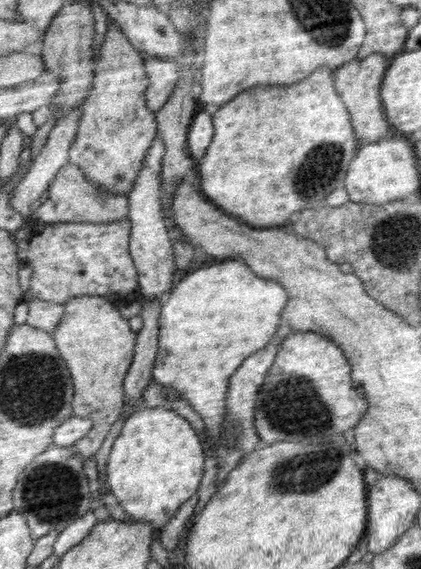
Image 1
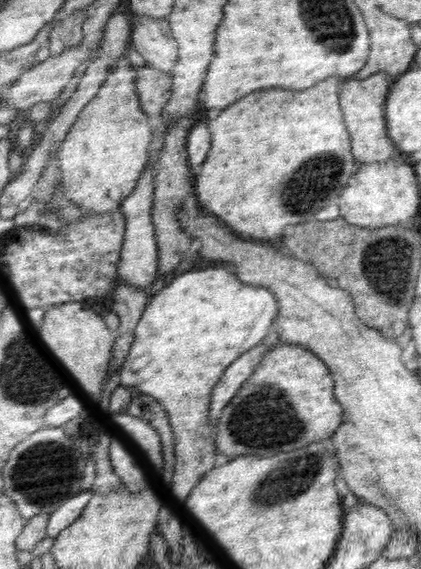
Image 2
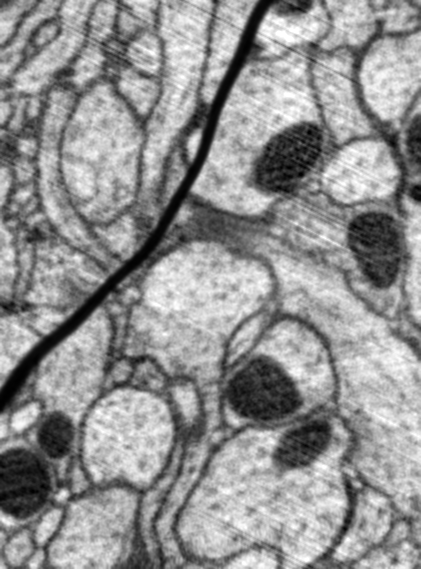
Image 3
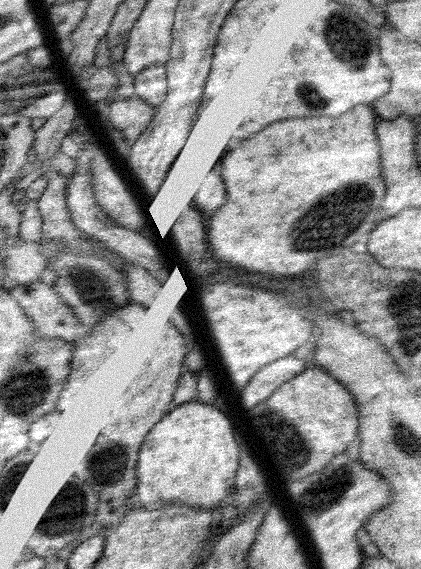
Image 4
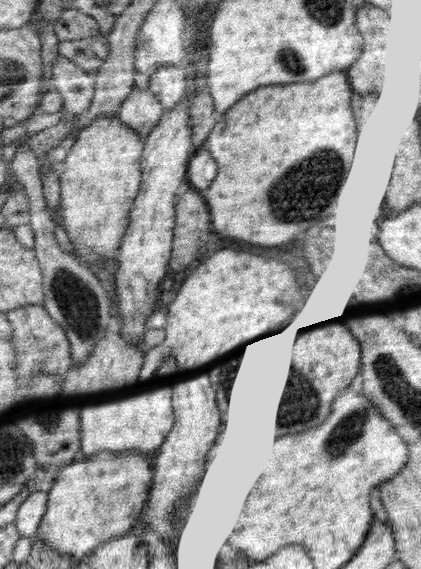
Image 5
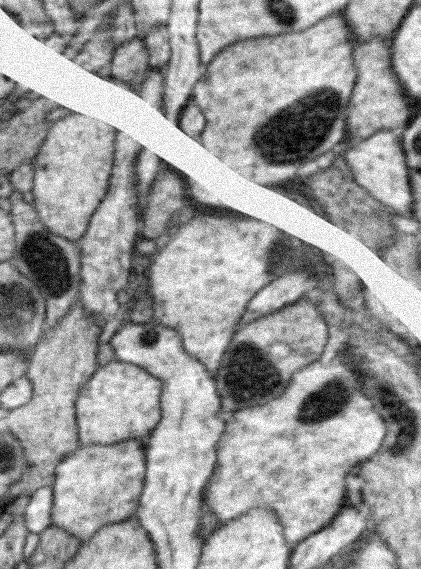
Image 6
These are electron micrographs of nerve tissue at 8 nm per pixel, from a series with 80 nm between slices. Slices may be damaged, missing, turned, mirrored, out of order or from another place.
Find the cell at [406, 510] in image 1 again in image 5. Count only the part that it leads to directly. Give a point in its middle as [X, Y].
[378, 551]

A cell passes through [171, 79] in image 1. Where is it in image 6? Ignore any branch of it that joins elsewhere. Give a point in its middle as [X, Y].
[131, 59]

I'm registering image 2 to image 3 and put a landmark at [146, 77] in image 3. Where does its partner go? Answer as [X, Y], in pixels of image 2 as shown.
[155, 80]

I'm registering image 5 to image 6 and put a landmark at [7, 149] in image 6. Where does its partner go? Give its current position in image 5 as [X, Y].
[32, 174]

